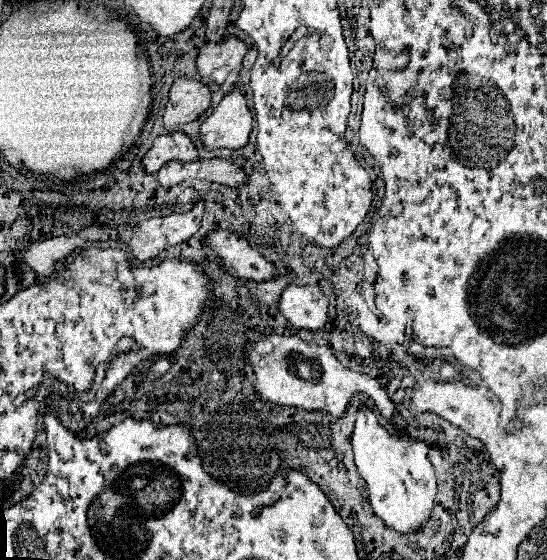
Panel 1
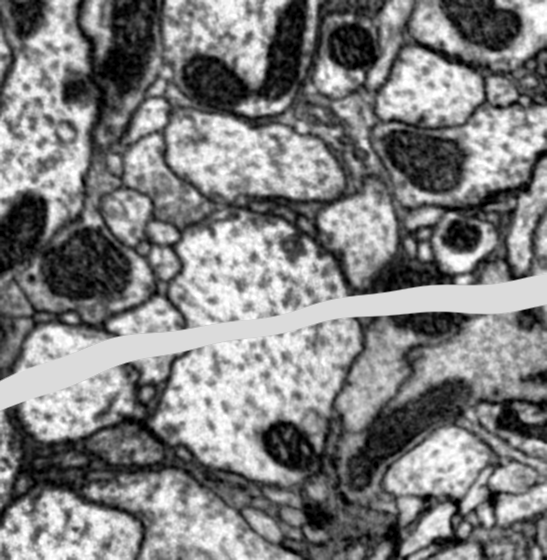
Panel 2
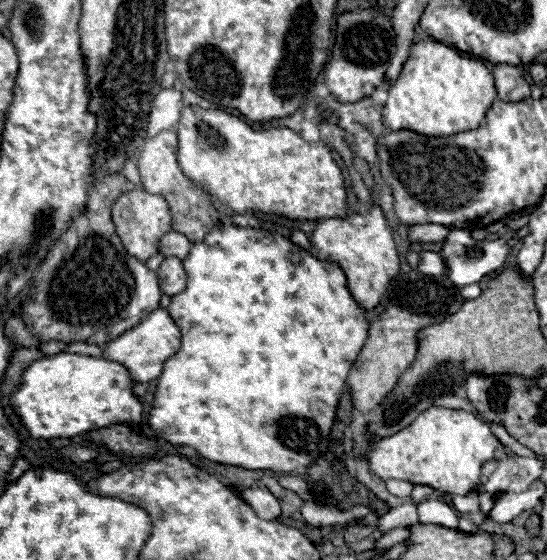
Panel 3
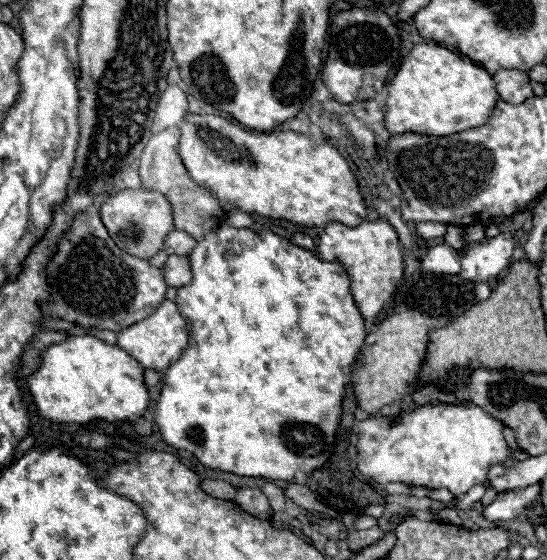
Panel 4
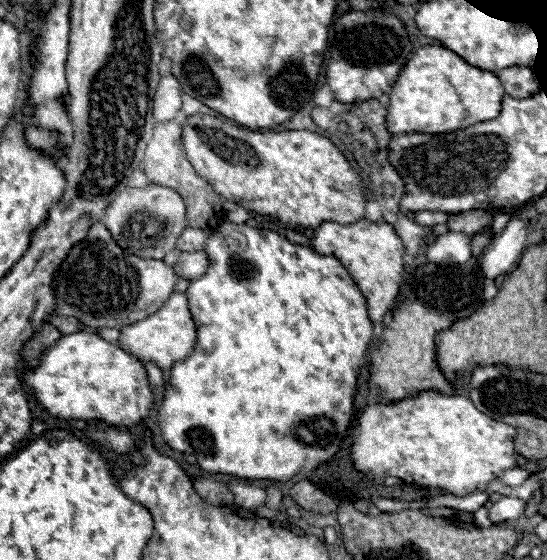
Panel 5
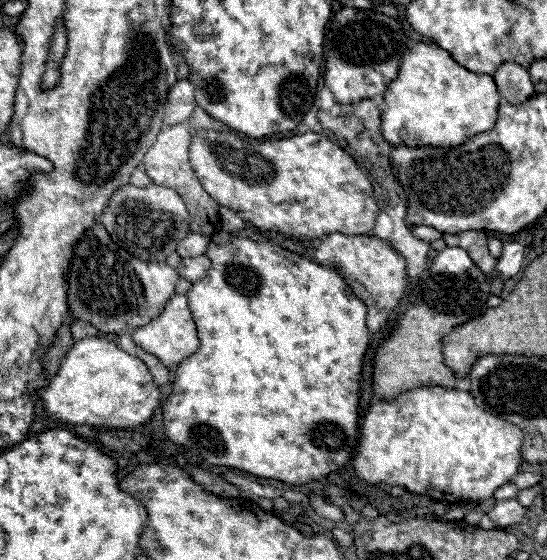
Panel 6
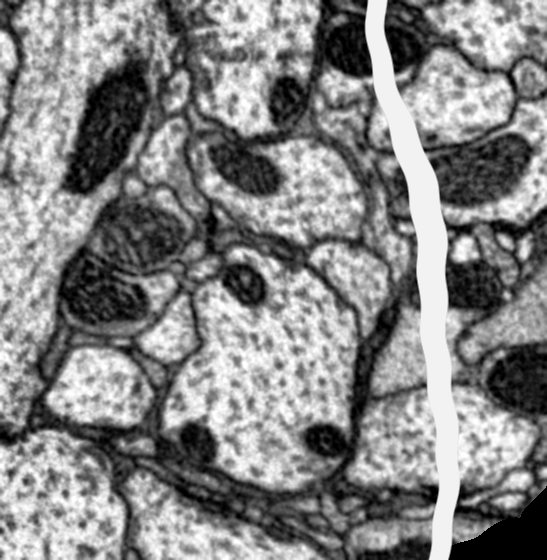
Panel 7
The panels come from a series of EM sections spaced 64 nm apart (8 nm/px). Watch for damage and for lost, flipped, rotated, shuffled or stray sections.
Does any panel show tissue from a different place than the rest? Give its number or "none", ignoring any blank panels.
1

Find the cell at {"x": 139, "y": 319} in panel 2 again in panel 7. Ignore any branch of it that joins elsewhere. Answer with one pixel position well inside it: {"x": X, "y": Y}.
{"x": 172, "y": 338}

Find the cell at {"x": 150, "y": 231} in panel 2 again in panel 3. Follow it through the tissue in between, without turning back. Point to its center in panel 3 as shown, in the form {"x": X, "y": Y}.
{"x": 172, "y": 245}

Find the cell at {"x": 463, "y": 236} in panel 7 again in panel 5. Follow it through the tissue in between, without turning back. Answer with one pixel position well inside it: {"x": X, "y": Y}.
{"x": 454, "y": 248}

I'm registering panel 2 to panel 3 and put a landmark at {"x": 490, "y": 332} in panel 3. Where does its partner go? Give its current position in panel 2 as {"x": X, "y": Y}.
{"x": 504, "y": 353}

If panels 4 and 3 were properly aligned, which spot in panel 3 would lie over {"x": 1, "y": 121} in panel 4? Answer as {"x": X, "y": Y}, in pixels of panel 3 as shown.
{"x": 4, "y": 122}

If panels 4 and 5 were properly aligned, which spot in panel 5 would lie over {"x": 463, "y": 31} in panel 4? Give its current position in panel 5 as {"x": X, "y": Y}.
{"x": 467, "y": 32}

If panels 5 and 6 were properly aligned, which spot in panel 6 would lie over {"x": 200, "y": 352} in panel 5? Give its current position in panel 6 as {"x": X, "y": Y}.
{"x": 201, "y": 353}

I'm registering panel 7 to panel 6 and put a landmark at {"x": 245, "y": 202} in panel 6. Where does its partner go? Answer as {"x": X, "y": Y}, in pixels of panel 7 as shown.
{"x": 238, "y": 204}

